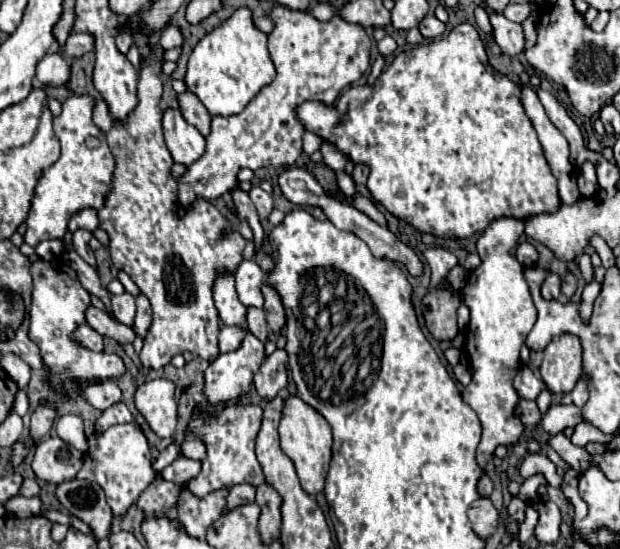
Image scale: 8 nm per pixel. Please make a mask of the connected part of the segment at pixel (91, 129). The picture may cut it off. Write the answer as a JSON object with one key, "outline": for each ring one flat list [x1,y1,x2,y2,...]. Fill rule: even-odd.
{"outline":[[71,95,63,103,61,115,53,119,55,135,61,141,61,157,43,171,35,187,25,233,25,243,31,247,45,239,63,239,67,233,67,223,75,213,83,209,99,211,111,193,115,159,105,141,105,133,93,123,93,107,95,99,91,95],[87,137,97,137,99,145,89,145]]}

